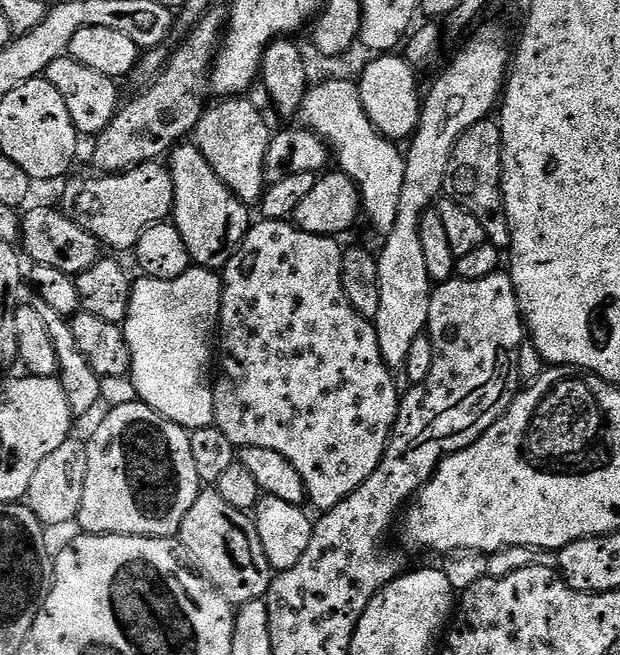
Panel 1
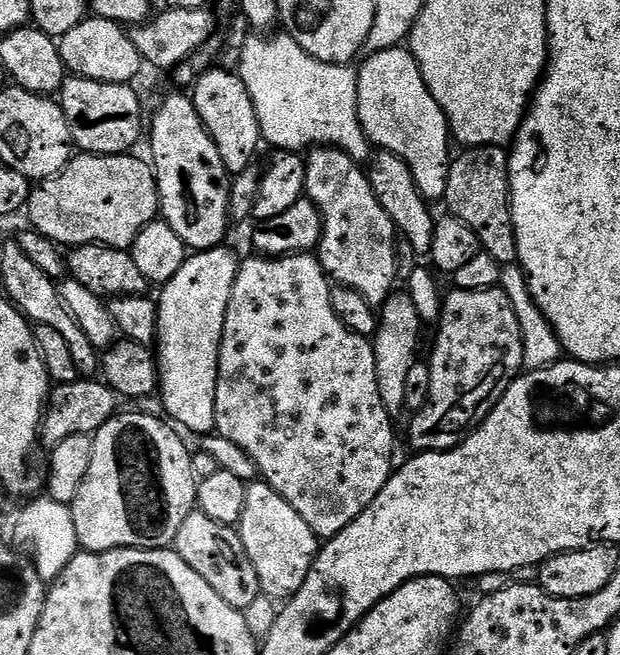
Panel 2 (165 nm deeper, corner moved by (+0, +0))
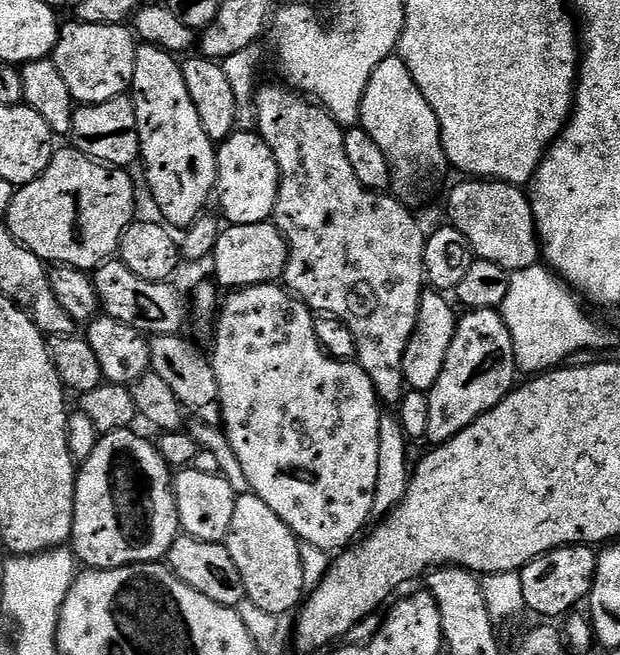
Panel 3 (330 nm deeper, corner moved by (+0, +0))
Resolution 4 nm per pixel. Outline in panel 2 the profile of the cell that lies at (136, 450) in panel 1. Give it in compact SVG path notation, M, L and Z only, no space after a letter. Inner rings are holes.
M121 411L119 414L113 416L111 420L107 420L92 436L94 454L90 458L90 470L86 474L82 486L78 486L78 494L74 498L74 502L70 505L72 521L74 522L74 534L78 534L80 547L86 552L109 552L115 548L149 549L169 547L175 541L182 522L186 522L188 515L196 508L198 481L192 469L192 452L190 448L184 445L183 438L179 436L181 433L171 423L168 423L169 425L163 424L156 416L147 416L144 412L123 412Z

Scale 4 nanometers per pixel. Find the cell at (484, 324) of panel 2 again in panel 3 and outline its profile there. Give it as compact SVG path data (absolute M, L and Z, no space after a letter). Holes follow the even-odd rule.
M494 308L465 311L457 319L446 362L442 362L442 374L438 374L438 382L434 382L432 389L427 392L430 402L430 430L427 439L437 445L454 438L466 430L470 422L498 406L498 402L502 402L502 398L517 384L514 345L501 313Z

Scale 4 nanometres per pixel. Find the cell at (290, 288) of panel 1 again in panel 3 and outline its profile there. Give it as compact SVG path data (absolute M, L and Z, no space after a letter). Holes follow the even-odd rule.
M279 283L240 288L229 291L225 296L228 297L225 300L223 297L218 308L218 319L215 321L216 345L210 351L210 359L214 378L218 378L222 427L228 435L230 446L234 446L234 454L238 454L238 462L242 462L251 495L262 498L262 502L266 502L266 506L270 506L270 510L274 510L274 514L278 514L278 518L282 518L282 522L290 526L297 540L310 546L318 546L329 554L339 553L347 549L369 527L368 520L373 519L374 486L378 486L378 426L382 415L382 401L376 395L374 382L370 382L370 374L366 374L366 370L362 370L358 362L335 360L325 352L318 342L312 309L297 300Z

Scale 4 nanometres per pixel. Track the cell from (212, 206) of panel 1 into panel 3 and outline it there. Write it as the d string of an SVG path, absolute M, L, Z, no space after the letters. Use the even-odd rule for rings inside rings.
M141 43L134 58L134 78L130 95L138 114L140 160L144 164L145 174L148 175L148 188L156 199L156 208L164 215L162 220L165 225L186 230L200 219L207 209L204 207L207 206L208 199L213 199L216 191L217 145L206 134L206 130L202 130L202 118L198 118L198 110L194 106L194 98L190 98L190 90L186 90L181 61L156 44Z

